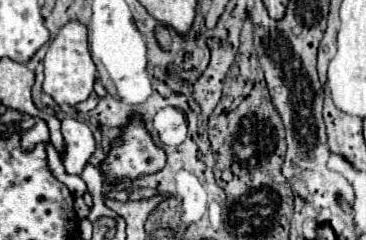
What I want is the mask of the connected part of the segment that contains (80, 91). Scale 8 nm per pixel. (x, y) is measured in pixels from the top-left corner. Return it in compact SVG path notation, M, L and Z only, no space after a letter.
M69 21L49 45L43 65L45 65L43 91L51 95L57 105L75 107L77 103L85 101L93 93L93 83L97 77L97 69L87 45L87 27L79 21Z

